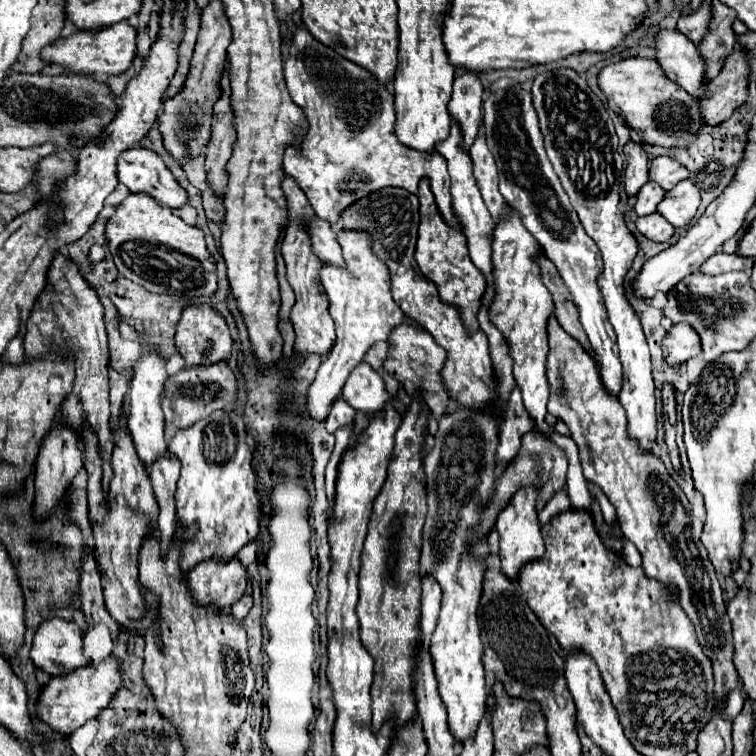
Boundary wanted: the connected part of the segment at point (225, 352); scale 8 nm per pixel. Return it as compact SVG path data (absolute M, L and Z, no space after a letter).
M208 304L188 306L182 310L182 318L176 326L176 348L184 358L184 368L198 368L222 362L232 352L232 336L226 320Z

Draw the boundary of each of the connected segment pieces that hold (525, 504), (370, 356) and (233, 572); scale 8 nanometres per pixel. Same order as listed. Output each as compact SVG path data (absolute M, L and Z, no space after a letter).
M518 488L514 498L502 508L496 520L496 530L500 532L500 560L506 576L516 578L520 568L532 560L538 560L544 556L544 540L540 532L540 520L538 512L534 510L534 502L538 500L538 488Z
M378 342L378 344L374 344L374 346L366 352L364 362L368 362L374 370L378 370L378 368L384 364L384 360L386 360L388 348L390 348L390 344L388 344L388 342Z
M220 556L202 560L188 576L194 600L202 606L216 606L230 612L230 606L240 600L248 584L248 570L238 556L222 560Z

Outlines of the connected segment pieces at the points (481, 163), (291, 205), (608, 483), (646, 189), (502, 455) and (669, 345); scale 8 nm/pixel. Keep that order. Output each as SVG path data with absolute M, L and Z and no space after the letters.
M480 128L480 134L476 136L474 144L470 146L470 158L474 162L474 178L478 182L478 188L482 192L482 198L494 216L494 220L500 220L504 216L504 198L498 192L498 170L496 160L488 150L484 132Z
M284 176L282 190L284 190L286 202L288 202L288 212L290 212L290 224L286 228L282 256L286 260L288 282L296 294L296 304L290 314L290 320L296 330L294 350L298 350L302 354L316 352L316 354L326 356L334 344L336 332L334 332L334 320L328 310L330 304L326 300L326 292L322 292L322 284L318 284L318 272L322 272L322 260L318 256L314 256L312 244L310 244L310 234L308 234L308 222L316 218L314 208L310 208L306 194L302 194L302 188L298 188L298 184L294 184L294 180L290 180L290 176Z
M556 316L548 322L548 342L548 412L562 418L570 428L570 436L580 450L586 480L598 484L616 508L616 518L624 536L642 554L642 568L646 576L678 586L680 604L696 626L702 650L714 664L714 696L722 698L738 686L732 662L732 628L716 570L700 542L702 522L692 518L690 502L668 474L664 462L654 452L642 452L642 448L626 436L626 412L620 400L602 388L598 364L594 364L590 354L560 328Z
M652 180L646 182L636 196L636 204L634 204L636 214L646 216L646 214L656 212L656 206L662 202L662 198L664 198L664 190L658 188L658 184L654 184Z
M516 388L510 396L510 404L504 414L504 422L500 424L500 444L496 452L496 462L500 464L502 460L510 462L520 450L520 440L526 432L534 428L534 422L530 420L528 412L524 410L520 390Z
M674 324L662 340L664 360L670 366L680 366L700 354L700 338L690 324Z

